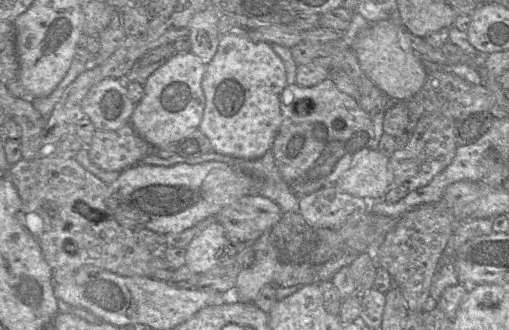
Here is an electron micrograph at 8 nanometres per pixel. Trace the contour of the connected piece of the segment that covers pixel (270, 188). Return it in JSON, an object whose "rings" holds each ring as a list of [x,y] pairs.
{"rings":[[[270,148],[262,157],[258,159],[241,159],[235,158],[232,156],[222,155],[211,151],[208,154],[202,155],[200,157],[194,158],[183,158],[179,155],[173,155],[168,159],[163,159],[157,156],[155,153],[151,153],[143,160],[139,162],[139,164],[143,165],[154,165],[154,166],[172,166],[179,163],[186,164],[201,164],[205,162],[223,162],[228,164],[234,169],[241,171],[247,175],[249,175],[253,181],[253,186],[255,188],[255,194],[260,195],[262,197],[269,198],[273,202],[275,202],[281,209],[283,213],[297,213],[299,210],[299,197],[297,197],[289,188],[289,186],[285,183],[285,181],[281,178],[277,165],[275,163],[274,153],[272,148]]]}

